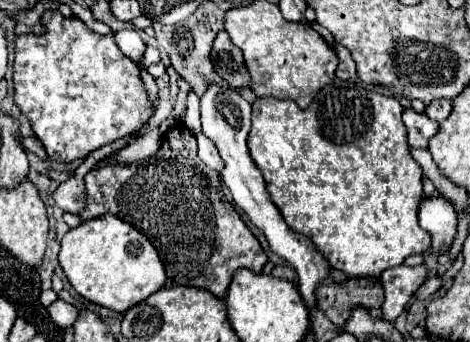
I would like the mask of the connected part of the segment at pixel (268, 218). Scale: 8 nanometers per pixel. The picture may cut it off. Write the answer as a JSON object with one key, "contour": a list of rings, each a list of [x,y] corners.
{"contour":[[[209,83],[207,91],[201,97],[201,127],[203,127],[205,137],[209,137],[215,143],[215,147],[225,163],[221,179],[229,187],[233,201],[247,213],[249,221],[263,231],[271,251],[295,267],[295,271],[299,275],[299,293],[301,293],[307,309],[315,309],[317,307],[315,289],[321,281],[331,279],[331,275],[329,275],[331,265],[325,261],[325,257],[321,257],[321,253],[317,251],[313,241],[309,241],[305,235],[297,235],[293,229],[287,227],[279,209],[269,199],[261,171],[255,167],[253,159],[249,157],[249,149],[247,149],[247,133],[251,129],[251,105],[241,97],[239,91],[223,91],[221,85]]]}

